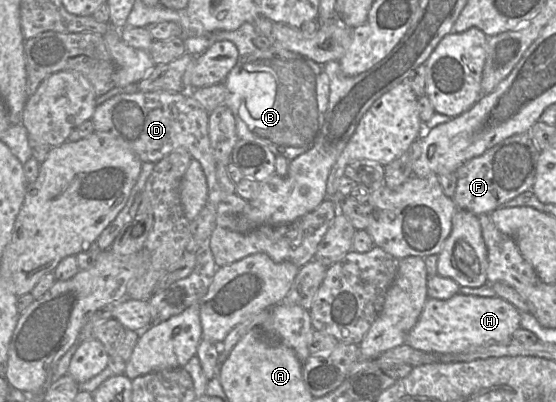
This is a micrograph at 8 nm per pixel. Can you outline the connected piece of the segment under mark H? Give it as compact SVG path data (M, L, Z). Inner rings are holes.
M459 293L447 300L428 298L417 323L409 332L405 344L427 353L461 354L513 338L513 333L519 328L521 328L520 311L505 299L499 296L480 297Z

